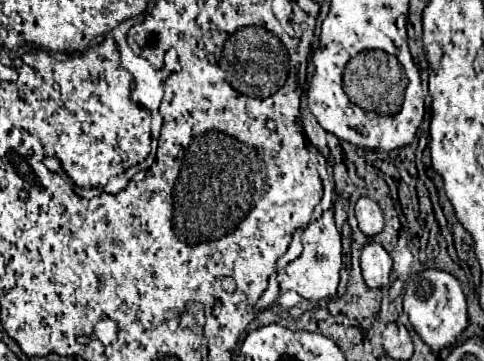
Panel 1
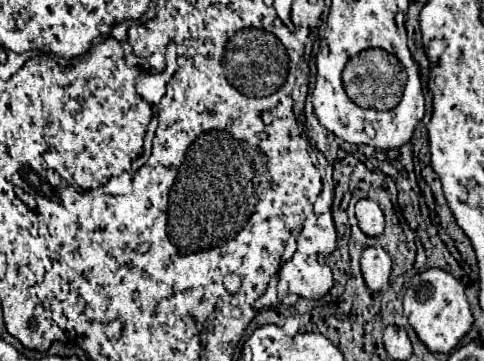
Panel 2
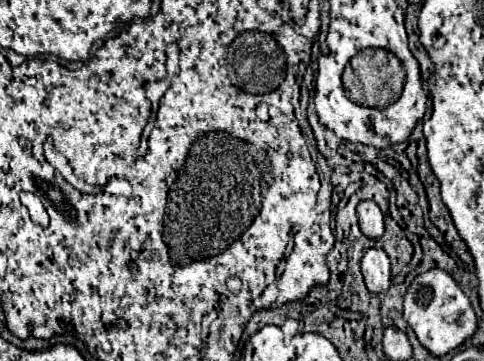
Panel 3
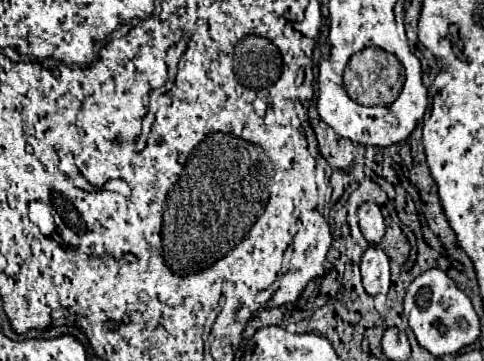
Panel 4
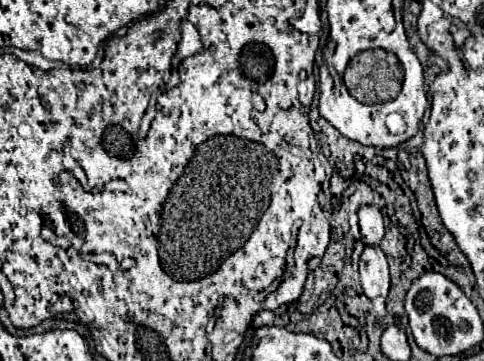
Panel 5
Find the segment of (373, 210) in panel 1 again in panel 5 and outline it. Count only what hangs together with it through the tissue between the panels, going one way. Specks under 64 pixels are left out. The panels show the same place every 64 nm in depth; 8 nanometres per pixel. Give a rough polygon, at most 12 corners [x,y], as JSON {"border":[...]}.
{"border":[[376,206],[358,210],[366,246],[384,238],[384,221]]}

